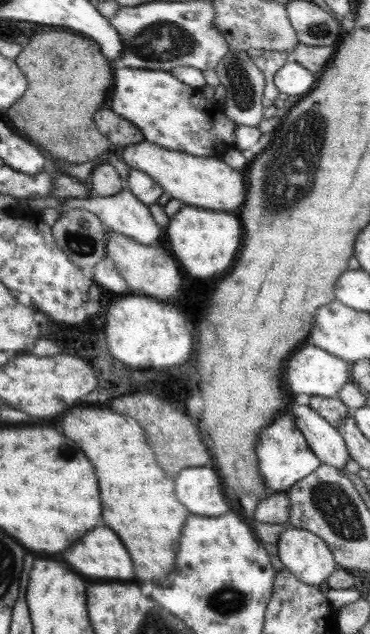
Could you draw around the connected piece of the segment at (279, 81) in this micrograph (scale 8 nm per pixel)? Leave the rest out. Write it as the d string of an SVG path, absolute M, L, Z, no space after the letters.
M289 54L284 65L273 75L272 81L278 92L287 96L304 96L315 85L317 76L299 66Z

